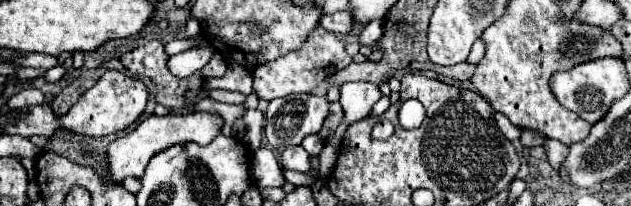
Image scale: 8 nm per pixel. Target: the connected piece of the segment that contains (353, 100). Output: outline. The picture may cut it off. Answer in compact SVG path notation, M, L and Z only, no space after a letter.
M347 82L341 86L341 106L345 112L343 122L349 126L367 117L374 104L381 98L379 88L371 82Z

